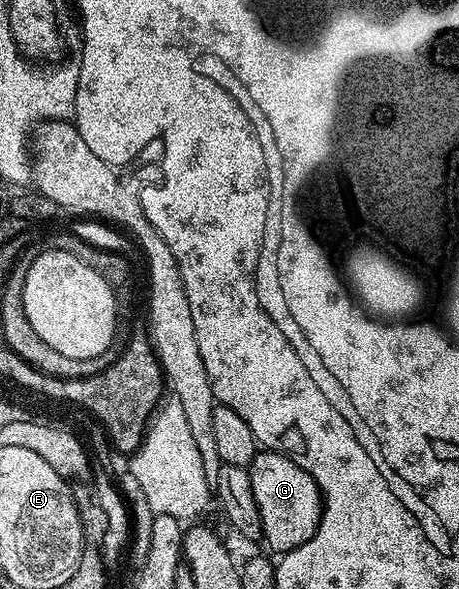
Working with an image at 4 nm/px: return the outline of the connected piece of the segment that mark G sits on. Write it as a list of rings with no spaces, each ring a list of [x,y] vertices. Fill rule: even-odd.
[[[260,449],[247,470],[249,480],[253,484],[253,498],[257,500],[257,510],[261,520],[262,541],[267,541],[271,550],[276,550],[276,555],[288,554],[293,548],[301,548],[315,535],[319,527],[319,518],[323,515],[323,495],[319,493],[319,486],[295,461],[286,454],[279,454],[276,450]]]

